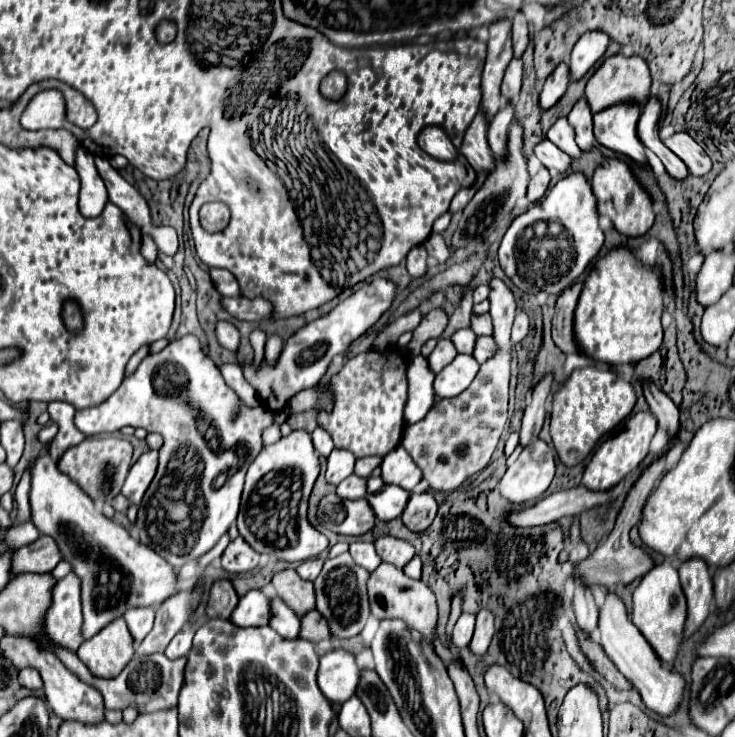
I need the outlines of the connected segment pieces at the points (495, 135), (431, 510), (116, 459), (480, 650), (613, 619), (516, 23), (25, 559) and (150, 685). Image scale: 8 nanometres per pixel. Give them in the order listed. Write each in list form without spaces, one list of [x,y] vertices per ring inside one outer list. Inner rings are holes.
[[[505,103],[503,111],[499,111],[499,115],[495,115],[495,119],[491,119],[489,123],[489,131],[487,131],[489,147],[499,159],[507,155],[507,129],[513,121],[513,111],[515,111],[513,105],[515,103]]]
[[[429,491],[413,493],[403,511],[403,523],[411,531],[425,531],[437,515],[437,501]]]
[[[119,437],[105,439],[85,439],[79,445],[67,449],[59,459],[59,471],[75,481],[93,501],[111,501],[121,493],[123,481],[131,467],[133,447],[129,441]]]
[[[481,609],[477,613],[477,625],[475,625],[475,635],[471,641],[471,653],[475,655],[485,655],[485,651],[489,649],[489,643],[493,639],[493,615],[487,609]]]
[[[609,591],[605,597],[605,605],[599,615],[599,633],[601,633],[603,649],[619,667],[619,671],[639,689],[647,709],[659,715],[675,713],[675,709],[683,699],[683,689],[685,689],[683,677],[671,669],[661,667],[659,657],[655,655],[655,651],[651,651],[651,645],[643,639],[643,635],[639,635],[639,629],[629,621],[623,601],[613,591]]]
[[[523,11],[515,13],[513,17],[513,49],[515,49],[515,57],[521,57],[525,47],[529,41],[529,33],[527,33],[527,21]]]
[[[39,537],[35,543],[29,543],[17,549],[11,557],[11,573],[49,573],[61,561],[57,543],[51,537]]]
[[[59,649],[57,655],[67,667],[71,667],[73,673],[79,675],[81,681],[97,687],[103,693],[107,709],[125,709],[125,707],[131,705],[131,707],[137,707],[139,713],[151,713],[151,711],[169,709],[169,707],[177,705],[177,697],[179,697],[179,691],[183,687],[183,671],[185,671],[185,665],[187,665],[187,657],[171,661],[165,655],[155,653],[155,655],[149,655],[149,657],[135,657],[121,671],[121,675],[117,675],[115,679],[97,679],[89,673],[89,669],[81,663],[81,659],[77,659],[75,653],[71,653],[67,649],[65,651]]]

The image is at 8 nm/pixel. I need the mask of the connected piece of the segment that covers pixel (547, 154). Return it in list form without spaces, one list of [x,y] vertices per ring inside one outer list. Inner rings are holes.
[[[543,139],[537,147],[535,147],[535,155],[539,157],[539,161],[547,167],[547,169],[555,169],[559,173],[565,173],[571,165],[571,157],[565,151],[559,151],[549,139]]]

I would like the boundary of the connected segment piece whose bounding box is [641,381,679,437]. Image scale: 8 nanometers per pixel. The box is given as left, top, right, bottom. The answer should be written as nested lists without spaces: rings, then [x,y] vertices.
[[[643,381],[641,385],[643,385],[643,395],[649,403],[651,413],[657,417],[661,427],[667,427],[667,433],[673,437],[679,429],[679,409],[677,409],[677,405],[661,389],[657,389],[655,383]]]

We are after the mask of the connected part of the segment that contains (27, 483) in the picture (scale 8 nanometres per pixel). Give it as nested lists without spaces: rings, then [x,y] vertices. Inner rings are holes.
[[[25,469],[21,481],[19,481],[15,490],[15,502],[18,507],[17,517],[19,517],[19,523],[21,521],[29,521],[31,519],[30,503],[29,503],[29,491],[31,488],[31,473],[29,469]]]

